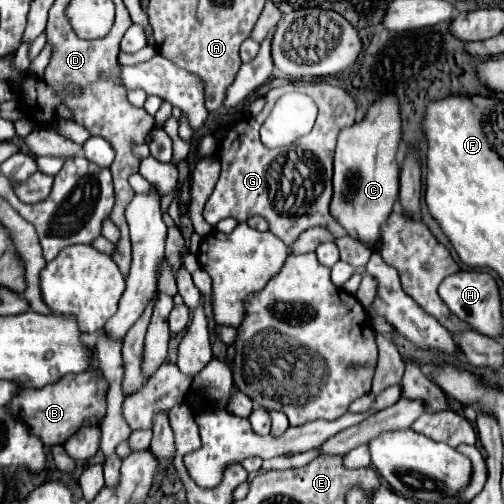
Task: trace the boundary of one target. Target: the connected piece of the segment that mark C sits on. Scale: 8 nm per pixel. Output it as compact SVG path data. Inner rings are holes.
M383 96L381 100L377 100L367 116L359 122L359 124L353 124L351 128L345 128L341 130L339 138L337 138L337 150L335 150L335 174L333 174L333 198L331 198L331 216L347 230L347 234L355 240L359 240L361 244L365 244L369 250L377 250L377 242L379 242L379 236L381 236L381 226L383 222L389 218L389 214L393 212L393 206L397 202L397 196L399 196L399 168L397 168L397 150L399 150L399 142L401 142L401 116L399 116L399 106L397 106L397 100L393 96Z

